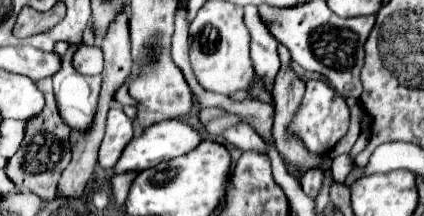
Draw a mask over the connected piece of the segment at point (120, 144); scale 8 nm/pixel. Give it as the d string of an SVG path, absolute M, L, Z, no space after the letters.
M112 106L108 112L106 134L100 146L98 164L102 168L112 168L120 160L124 146L132 140L132 120L122 112L120 106Z

